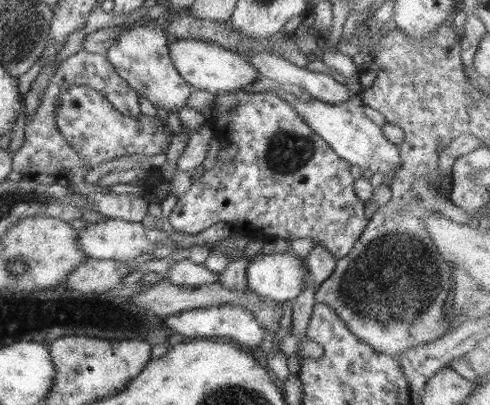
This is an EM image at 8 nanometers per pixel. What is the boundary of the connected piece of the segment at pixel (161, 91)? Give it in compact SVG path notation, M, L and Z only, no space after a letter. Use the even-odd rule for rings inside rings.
M145 24L143 27L132 27L116 34L112 46L106 52L106 59L114 65L116 72L138 93L146 98L152 106L158 106L168 113L170 110L180 111L187 105L188 98L194 93L174 63L170 60L168 36L155 24Z

